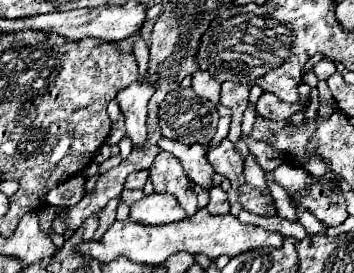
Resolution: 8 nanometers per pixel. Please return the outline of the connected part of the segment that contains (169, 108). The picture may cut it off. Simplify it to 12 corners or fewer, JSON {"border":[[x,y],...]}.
{"border":[[176,89],[158,107],[162,137],[208,145],[216,105]]}

